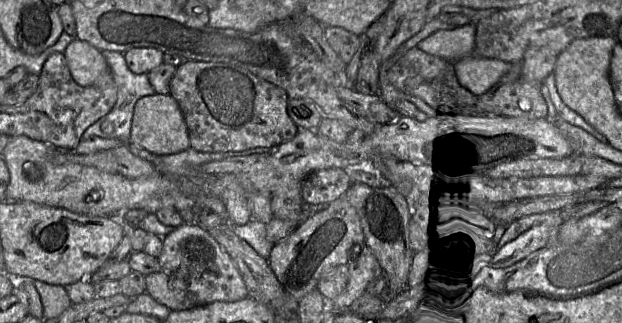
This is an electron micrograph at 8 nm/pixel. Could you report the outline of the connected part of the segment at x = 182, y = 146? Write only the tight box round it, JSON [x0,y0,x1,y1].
[130,94,190,155]

